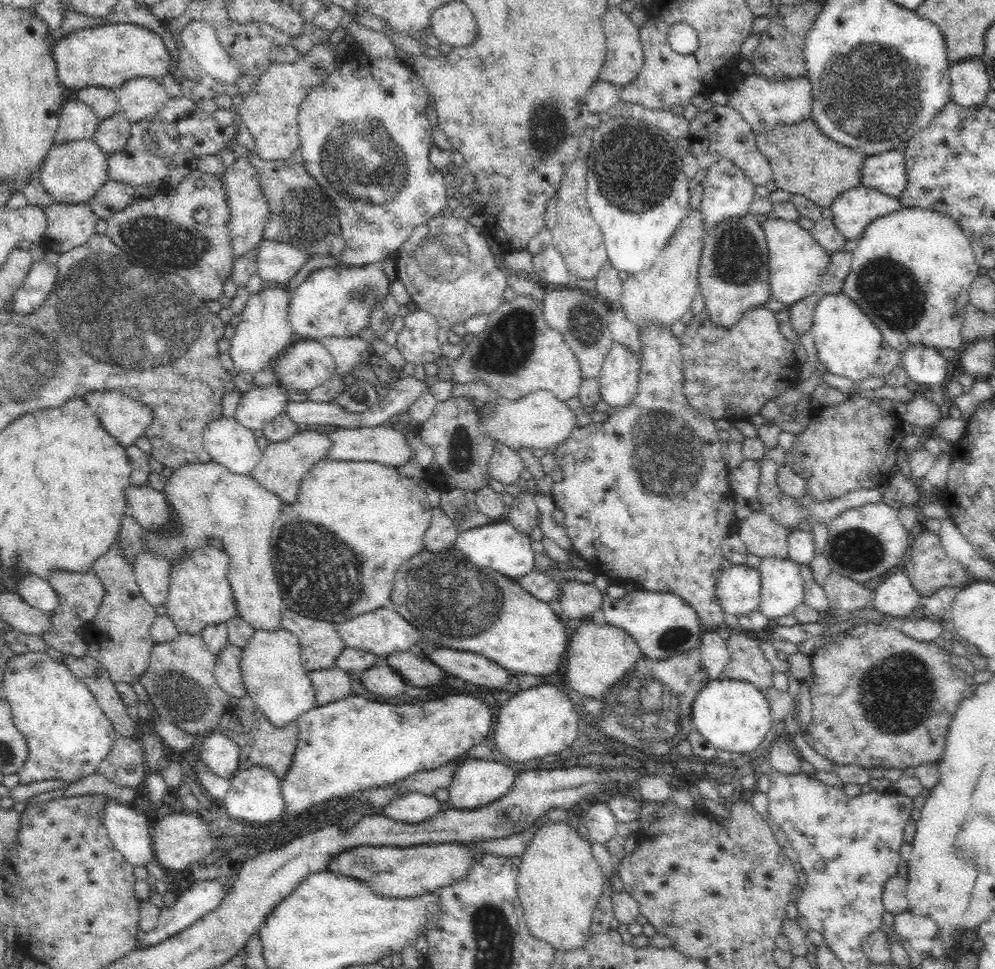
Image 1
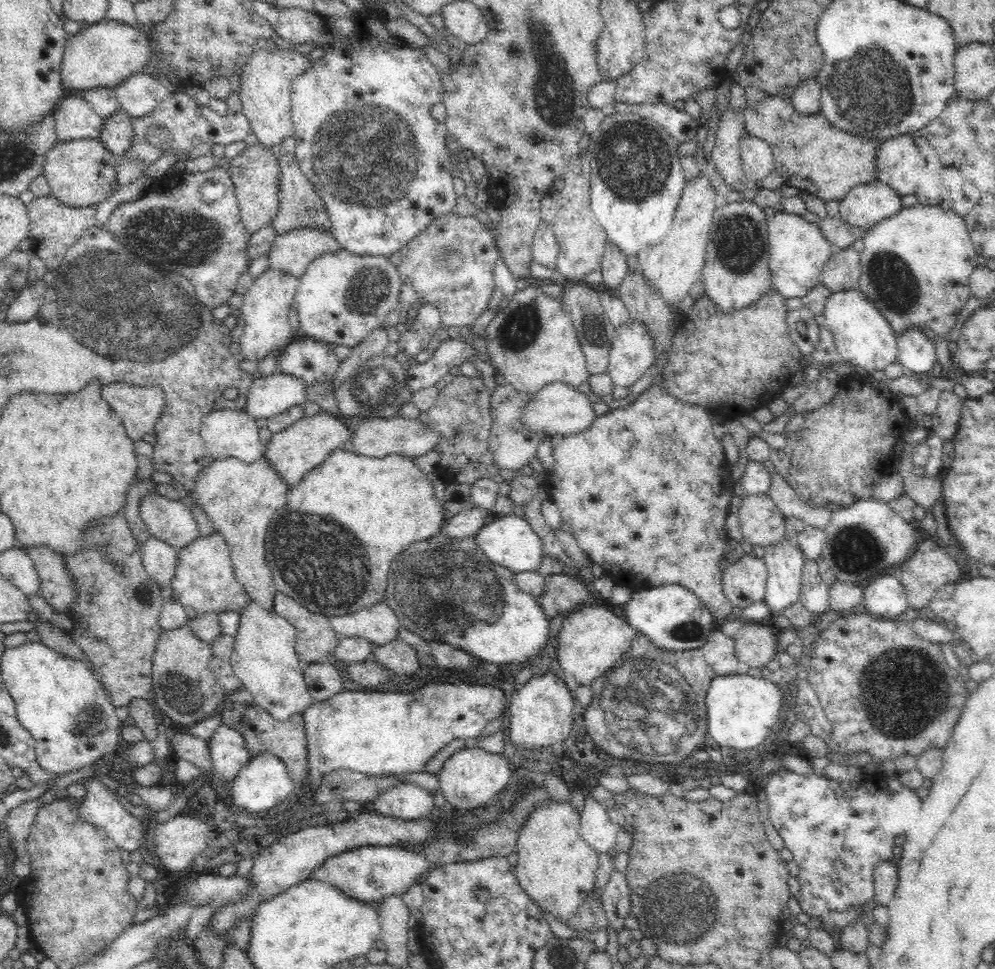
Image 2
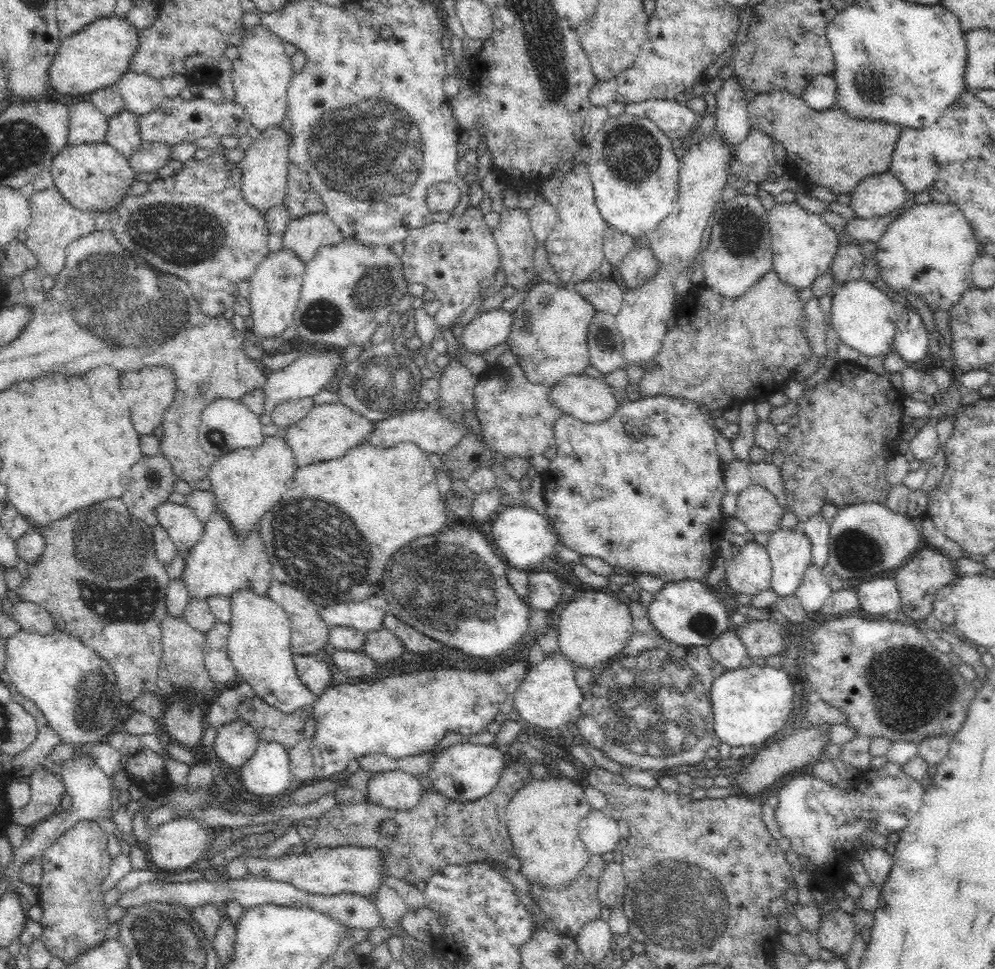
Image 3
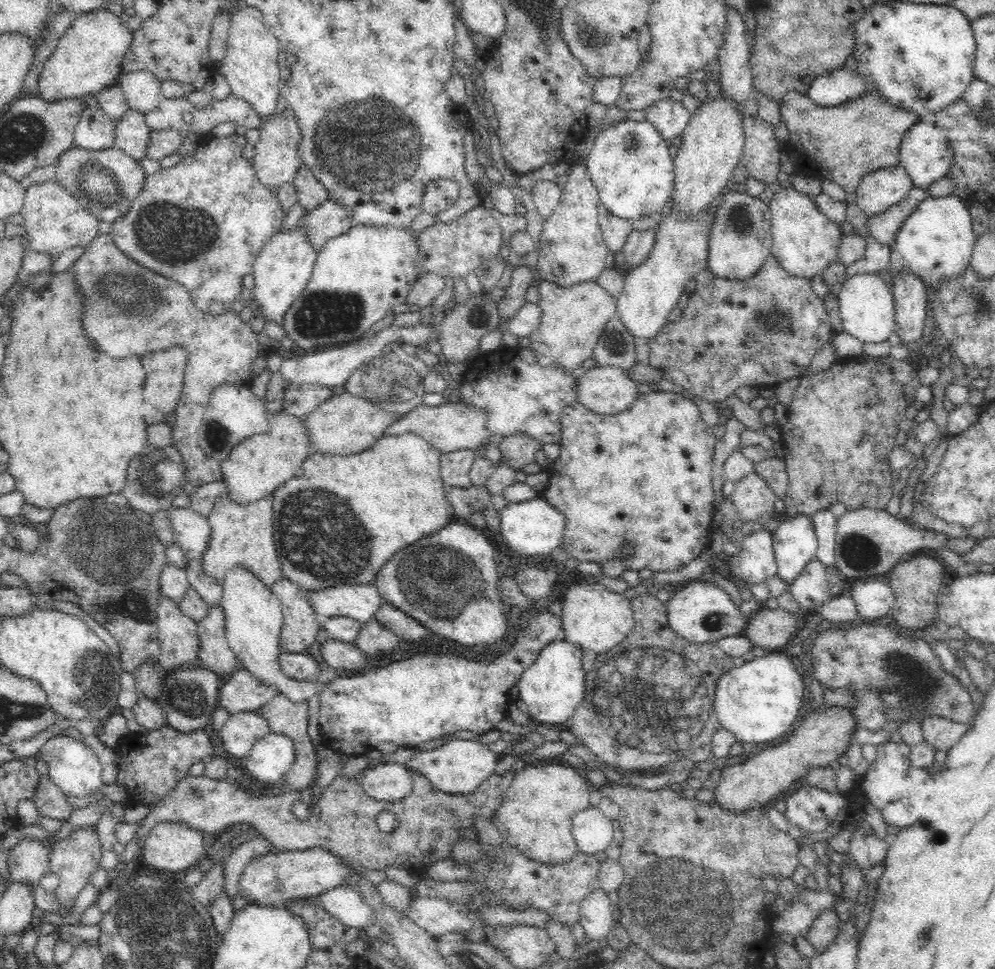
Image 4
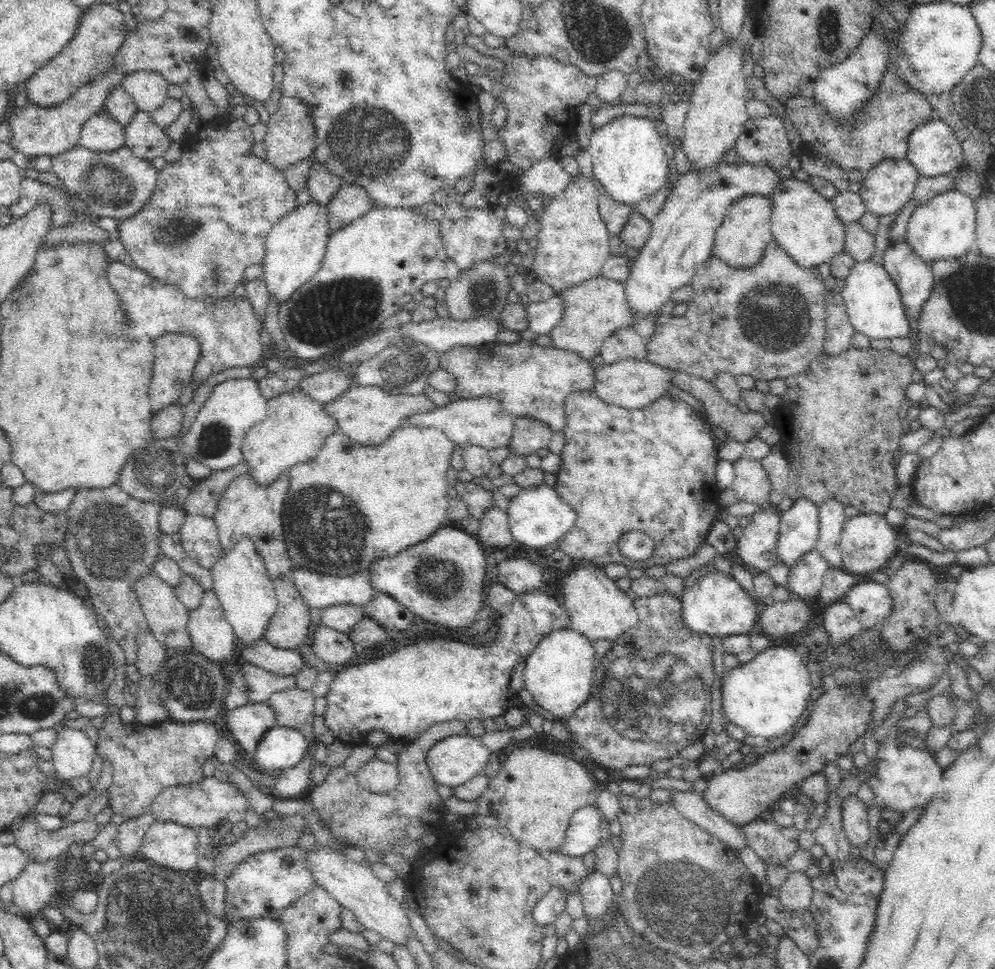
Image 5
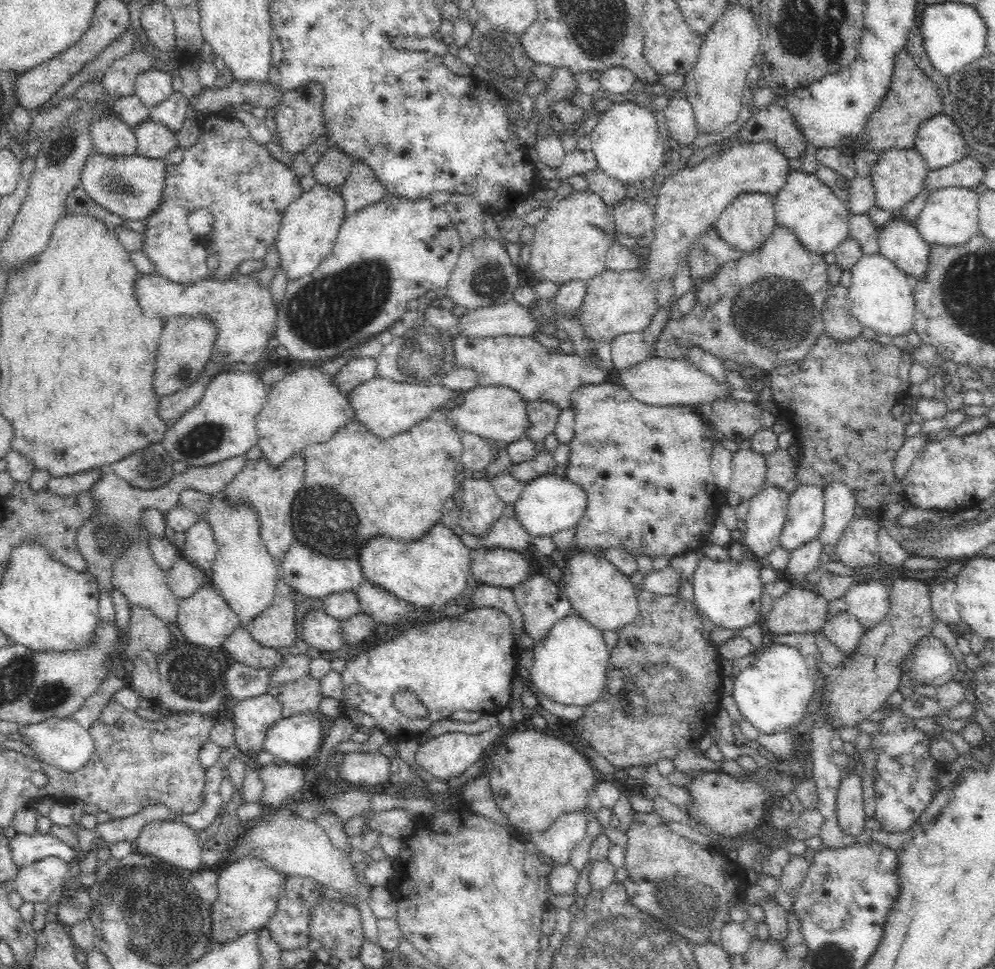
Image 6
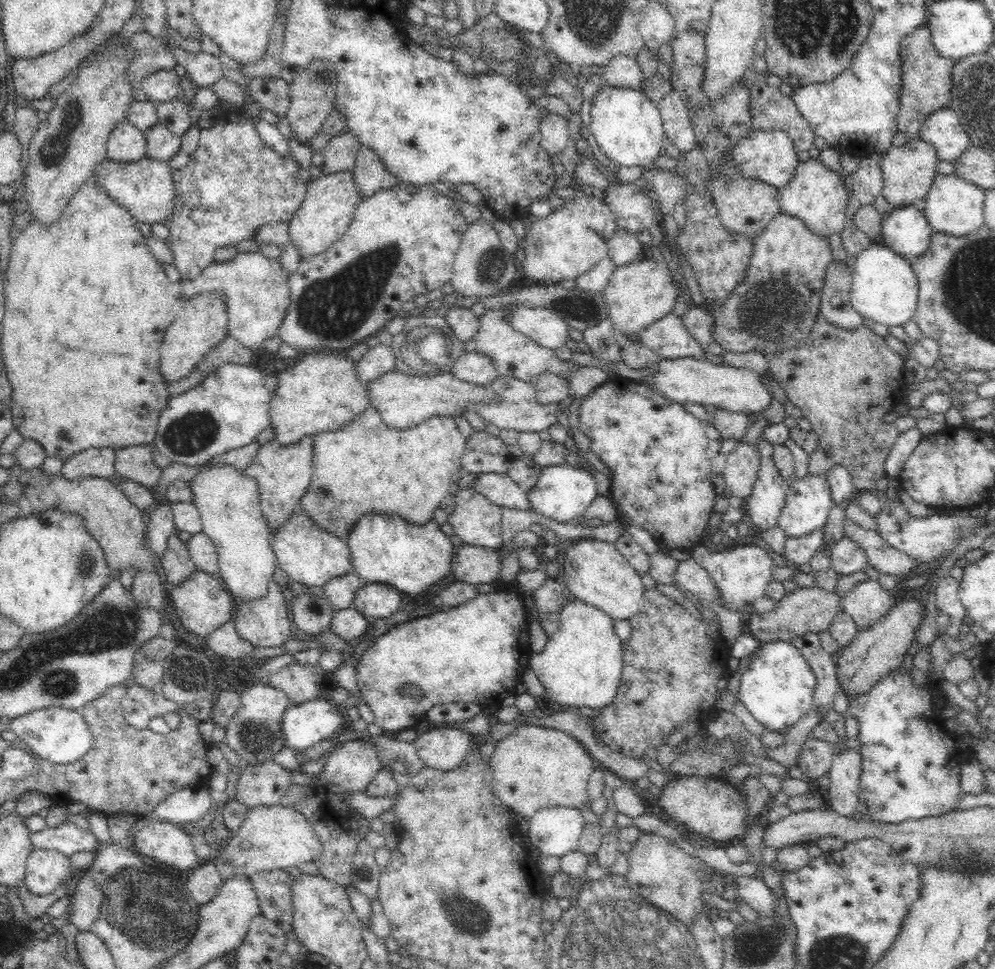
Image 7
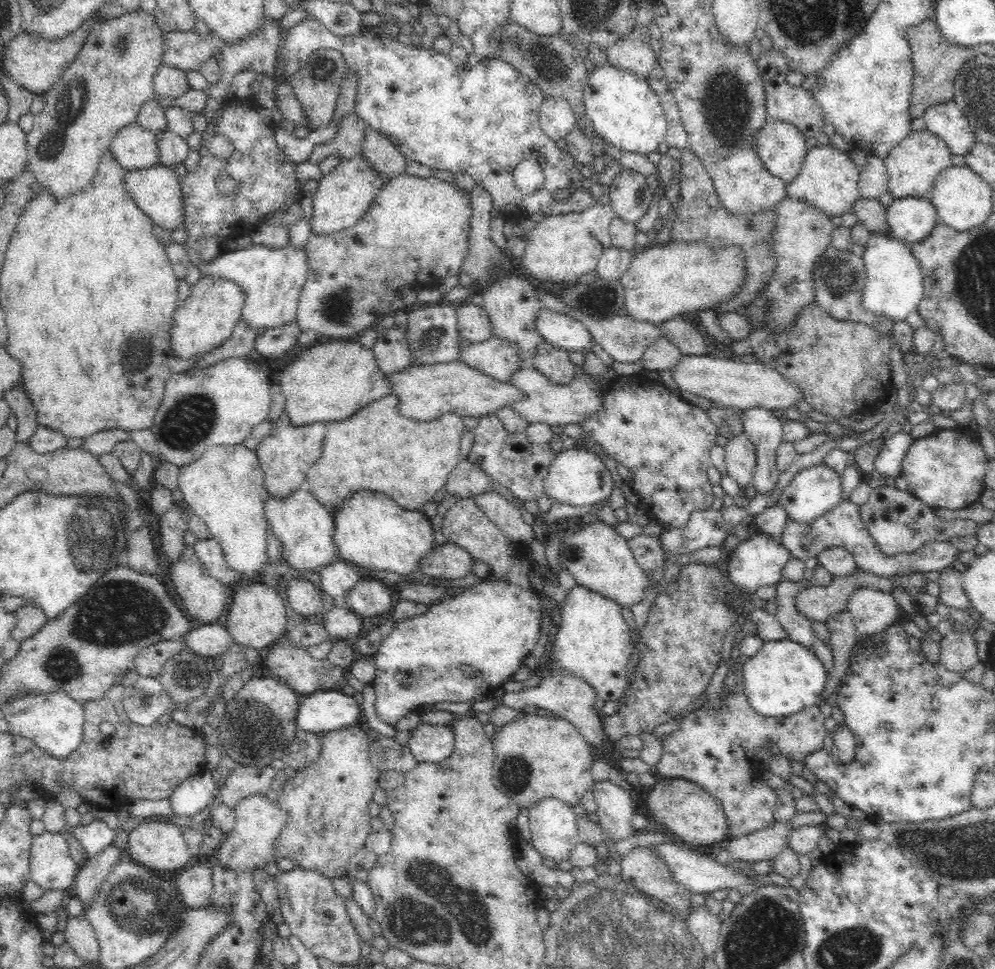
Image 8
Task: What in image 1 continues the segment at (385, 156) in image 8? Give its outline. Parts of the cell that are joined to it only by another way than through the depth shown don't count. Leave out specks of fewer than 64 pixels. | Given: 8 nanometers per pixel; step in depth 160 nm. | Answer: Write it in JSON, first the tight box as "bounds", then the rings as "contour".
{"bounds":[256,239,312,286],"contour":[[[262,239],[256,252],[256,274],[263,283],[284,286],[312,257],[305,250],[287,242]]]}

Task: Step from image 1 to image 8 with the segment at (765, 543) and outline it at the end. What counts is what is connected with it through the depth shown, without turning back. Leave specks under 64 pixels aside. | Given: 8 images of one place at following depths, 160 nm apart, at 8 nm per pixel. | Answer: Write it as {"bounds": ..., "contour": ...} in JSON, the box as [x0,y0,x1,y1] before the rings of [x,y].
{"bounds":[724,434,757,490],"contour":[[[744,434],[727,440],[724,448],[724,460],[727,475],[734,478],[741,490],[746,489],[752,482],[757,465],[755,446]]]}

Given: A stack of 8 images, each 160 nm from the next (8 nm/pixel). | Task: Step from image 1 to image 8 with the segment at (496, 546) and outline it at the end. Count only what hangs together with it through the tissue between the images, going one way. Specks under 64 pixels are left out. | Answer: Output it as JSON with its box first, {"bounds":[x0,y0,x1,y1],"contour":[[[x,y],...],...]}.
{"bounds":[543,446,614,506],"contour":[[[572,446],[568,450],[558,452],[550,463],[549,471],[543,480],[543,492],[551,497],[553,502],[570,504],[570,506],[588,506],[610,496],[614,485],[610,472],[602,463],[600,456],[589,449],[590,447]]]}

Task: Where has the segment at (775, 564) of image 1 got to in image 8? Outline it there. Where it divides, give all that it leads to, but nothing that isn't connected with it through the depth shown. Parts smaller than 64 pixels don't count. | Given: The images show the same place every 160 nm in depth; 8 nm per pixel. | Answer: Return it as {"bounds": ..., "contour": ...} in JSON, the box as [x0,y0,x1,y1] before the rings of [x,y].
{"bounds":[778,463,842,522],"contour":[[[823,463],[808,466],[804,470],[800,470],[783,488],[778,503],[785,508],[789,518],[793,518],[798,522],[809,522],[814,518],[818,518],[818,516],[822,516],[824,512],[832,510],[842,500],[840,480],[841,476]]]}

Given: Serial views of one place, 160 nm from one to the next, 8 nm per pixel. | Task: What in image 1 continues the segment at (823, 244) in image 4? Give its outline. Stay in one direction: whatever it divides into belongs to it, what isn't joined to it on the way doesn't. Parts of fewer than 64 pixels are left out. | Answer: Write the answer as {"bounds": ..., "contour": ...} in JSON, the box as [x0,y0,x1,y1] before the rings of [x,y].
{"bounds":[762,215,830,305],"contour":[[[769,215],[762,223],[769,252],[769,280],[772,299],[792,305],[820,291],[822,276],[830,263],[829,253],[798,225],[798,221],[780,220]]]}

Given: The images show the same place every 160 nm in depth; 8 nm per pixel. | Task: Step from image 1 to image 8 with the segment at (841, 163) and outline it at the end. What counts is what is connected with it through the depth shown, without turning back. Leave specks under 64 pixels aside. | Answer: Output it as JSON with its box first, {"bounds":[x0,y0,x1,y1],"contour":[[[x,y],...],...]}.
{"bounds":[907,17,977,118],"contour":[[[929,17],[907,30],[907,41],[911,50],[914,74],[909,100],[910,118],[922,117],[927,108],[948,100],[953,100],[953,86],[962,66],[977,56],[977,48],[950,44],[936,26],[935,19]]]}

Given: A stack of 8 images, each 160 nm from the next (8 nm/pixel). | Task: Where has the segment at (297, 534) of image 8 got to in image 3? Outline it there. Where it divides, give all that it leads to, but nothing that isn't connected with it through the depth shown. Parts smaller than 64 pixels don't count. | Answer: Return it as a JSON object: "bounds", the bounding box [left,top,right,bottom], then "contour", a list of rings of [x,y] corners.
{"bounds":[317,592,388,633],"contour":[[[381,592],[364,598],[362,602],[346,600],[330,606],[317,606],[317,611],[329,627],[348,626],[364,633],[380,630],[388,610],[388,603]]]}

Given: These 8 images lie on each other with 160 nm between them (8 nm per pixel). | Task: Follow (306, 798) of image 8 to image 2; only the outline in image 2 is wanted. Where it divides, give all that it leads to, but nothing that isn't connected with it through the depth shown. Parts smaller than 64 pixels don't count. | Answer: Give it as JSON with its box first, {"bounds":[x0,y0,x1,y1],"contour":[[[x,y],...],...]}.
{"bounds":[372,782,434,820],"contour":[[[402,782],[383,791],[372,802],[374,811],[383,816],[403,820],[419,820],[434,808],[433,794],[414,783]]]}

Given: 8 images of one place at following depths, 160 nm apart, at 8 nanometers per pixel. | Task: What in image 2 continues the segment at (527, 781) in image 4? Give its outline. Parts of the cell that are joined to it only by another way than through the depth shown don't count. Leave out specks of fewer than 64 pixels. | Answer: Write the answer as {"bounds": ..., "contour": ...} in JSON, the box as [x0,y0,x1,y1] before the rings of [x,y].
{"bounds":[515,801,599,923],"contour":[[[570,801],[536,805],[518,836],[515,875],[524,893],[541,910],[564,923],[594,890],[599,852],[582,838],[580,815]]]}

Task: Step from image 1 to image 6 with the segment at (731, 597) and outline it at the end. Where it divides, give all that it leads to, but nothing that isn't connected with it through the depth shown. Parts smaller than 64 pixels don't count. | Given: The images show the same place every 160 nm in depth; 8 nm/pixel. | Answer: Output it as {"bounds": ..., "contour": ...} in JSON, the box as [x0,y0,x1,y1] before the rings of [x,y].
{"bounds":[741,482,789,560],"contour":[[[766,482],[762,490],[748,502],[747,527],[741,541],[755,558],[763,560],[779,546],[780,532],[786,522],[789,494]]]}

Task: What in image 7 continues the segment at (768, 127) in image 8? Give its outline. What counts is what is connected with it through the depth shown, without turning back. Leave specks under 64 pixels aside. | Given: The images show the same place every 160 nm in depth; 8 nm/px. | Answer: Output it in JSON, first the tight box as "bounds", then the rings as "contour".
{"bounds":[729,129,798,189],"contour":[[[752,129],[731,148],[729,158],[739,174],[746,178],[755,178],[778,189],[786,186],[794,176],[798,166],[798,157],[792,139],[782,130]]]}

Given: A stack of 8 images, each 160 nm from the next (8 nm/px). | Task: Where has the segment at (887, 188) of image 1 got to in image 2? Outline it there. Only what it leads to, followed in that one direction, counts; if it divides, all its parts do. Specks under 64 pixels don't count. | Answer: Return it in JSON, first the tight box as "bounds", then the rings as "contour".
{"bounds":[876,134,926,196],"contour":[[[911,134],[884,140],[876,158],[876,177],[882,184],[893,188],[900,196],[917,191],[926,172],[926,159]]]}

